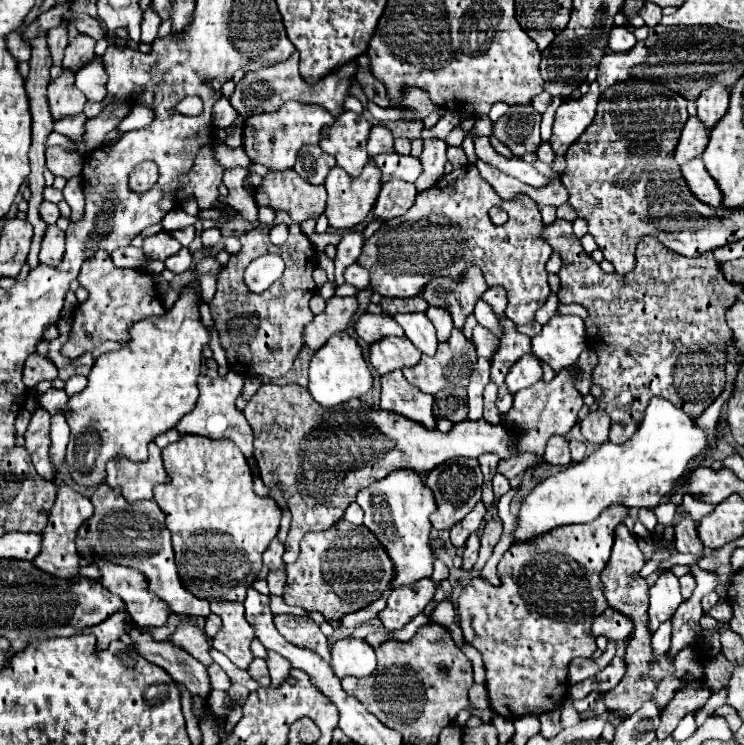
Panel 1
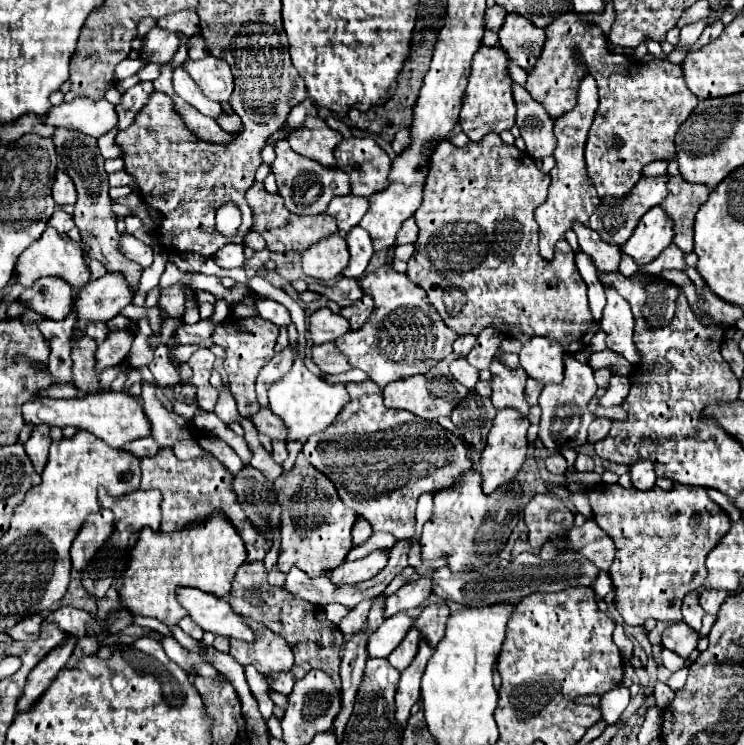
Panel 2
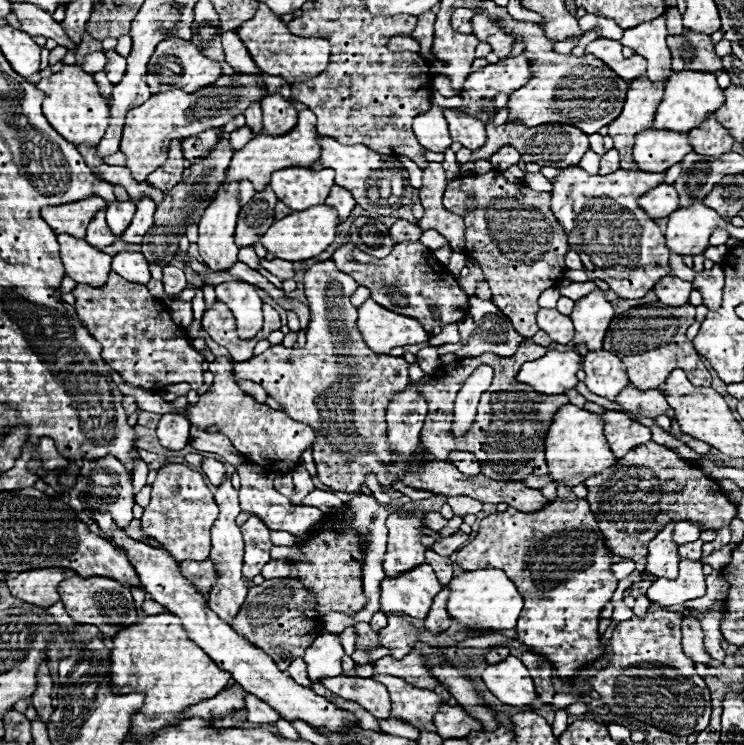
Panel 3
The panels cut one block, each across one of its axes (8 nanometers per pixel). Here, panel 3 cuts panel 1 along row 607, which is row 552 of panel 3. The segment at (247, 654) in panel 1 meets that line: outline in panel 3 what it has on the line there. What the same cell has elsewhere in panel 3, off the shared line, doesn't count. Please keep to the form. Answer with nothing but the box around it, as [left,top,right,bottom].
[208,474,250,622]

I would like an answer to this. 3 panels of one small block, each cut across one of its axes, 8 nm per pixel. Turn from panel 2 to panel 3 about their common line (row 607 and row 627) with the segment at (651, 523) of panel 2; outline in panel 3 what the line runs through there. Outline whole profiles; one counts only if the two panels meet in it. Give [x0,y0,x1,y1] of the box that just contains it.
[608,602,694,668]

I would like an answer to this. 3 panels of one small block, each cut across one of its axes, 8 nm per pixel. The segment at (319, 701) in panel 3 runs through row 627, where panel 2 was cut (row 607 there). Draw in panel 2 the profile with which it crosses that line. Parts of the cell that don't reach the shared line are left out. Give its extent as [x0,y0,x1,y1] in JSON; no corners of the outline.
[176,586,254,642]

